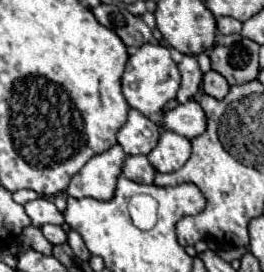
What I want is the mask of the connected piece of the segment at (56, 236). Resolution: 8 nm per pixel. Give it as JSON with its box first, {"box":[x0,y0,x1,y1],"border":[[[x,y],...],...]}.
{"box":[40,224,66,244],"border":[[[46,224],[40,230],[44,232],[44,236],[48,238],[50,244],[64,244],[66,242],[66,232],[62,230],[62,226],[50,226],[50,224]]]}

